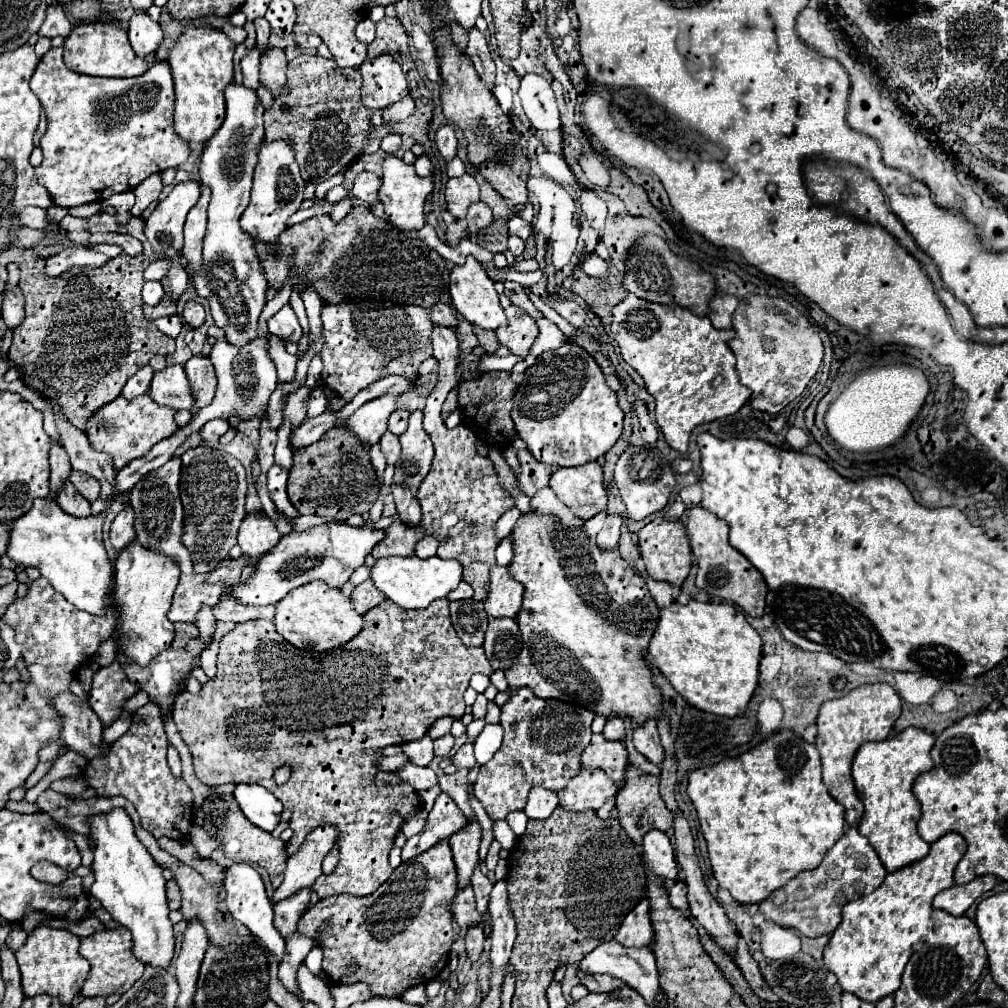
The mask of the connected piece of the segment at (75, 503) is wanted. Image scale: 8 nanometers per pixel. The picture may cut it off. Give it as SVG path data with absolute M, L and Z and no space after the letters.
M69 480L63 482L55 500L69 516L89 516L91 514L91 504L77 492L77 488L73 488Z

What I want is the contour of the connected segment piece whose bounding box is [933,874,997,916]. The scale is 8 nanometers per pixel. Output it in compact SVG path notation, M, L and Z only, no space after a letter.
M993 874L989 876L979 876L975 880L971 880L969 884L953 884L947 890L941 890L941 894L935 896L933 900L933 908L941 908L947 910L953 916L963 916L965 910L979 898L983 896L987 890L991 890L995 886L997 878Z

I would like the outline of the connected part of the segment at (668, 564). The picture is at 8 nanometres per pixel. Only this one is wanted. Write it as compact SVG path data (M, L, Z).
M667 518L651 520L647 526L639 530L639 546L649 578L663 580L675 586L683 584L683 580L691 570L691 542L685 532L685 524L681 520L667 520Z

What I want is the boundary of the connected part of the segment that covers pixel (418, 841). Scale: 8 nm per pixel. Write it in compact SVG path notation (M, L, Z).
M441 792L439 798L435 800L433 810L427 816L427 824L423 826L423 830L405 842L401 858L411 860L411 858L423 854L437 842L449 840L449 836L453 836L453 832L459 832L461 828L465 828L465 824L469 824L469 822L463 816L463 812L455 806L455 802L445 792Z

